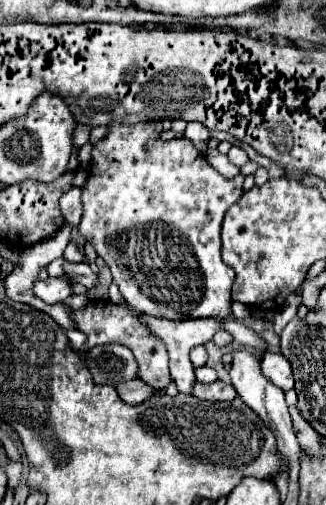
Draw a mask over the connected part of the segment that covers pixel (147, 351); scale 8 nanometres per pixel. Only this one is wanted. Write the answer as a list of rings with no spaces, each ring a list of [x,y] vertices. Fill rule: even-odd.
[[[92,301],[88,307],[76,311],[76,323],[78,323],[78,329],[88,335],[84,351],[94,345],[106,345],[106,343],[126,345],[132,349],[132,353],[140,365],[140,379],[148,381],[158,391],[162,391],[168,385],[170,371],[168,371],[168,353],[164,349],[164,343],[156,341],[156,337],[150,337],[148,331],[144,329],[144,325],[140,325],[140,321],[128,309],[124,309],[120,305],[112,305],[110,301],[104,301],[104,303]]]

